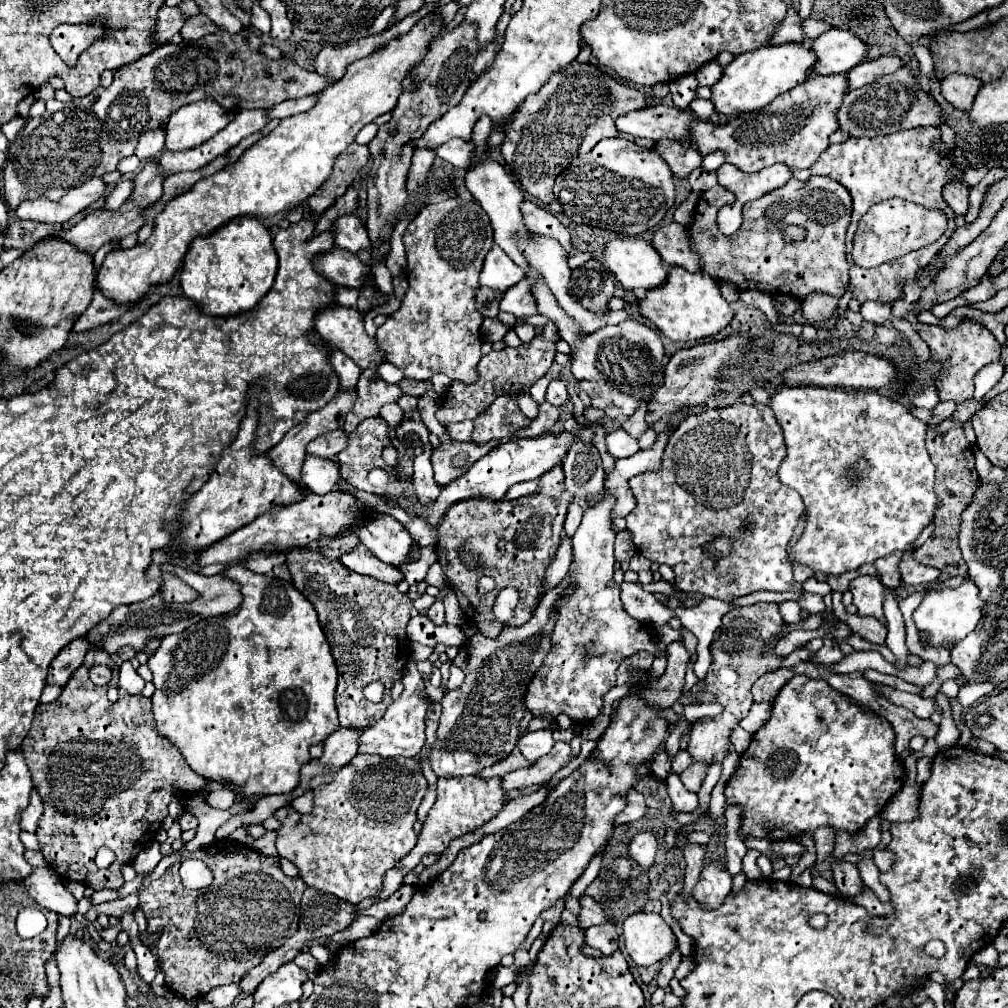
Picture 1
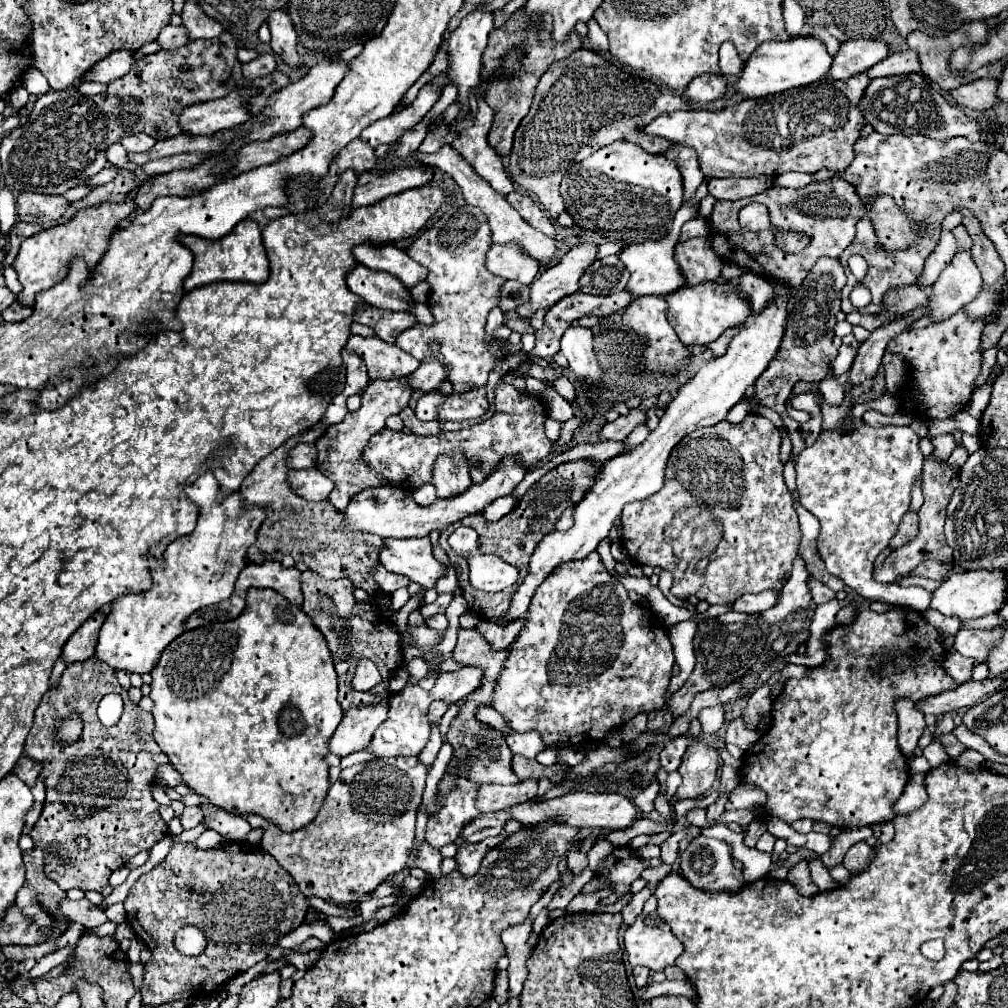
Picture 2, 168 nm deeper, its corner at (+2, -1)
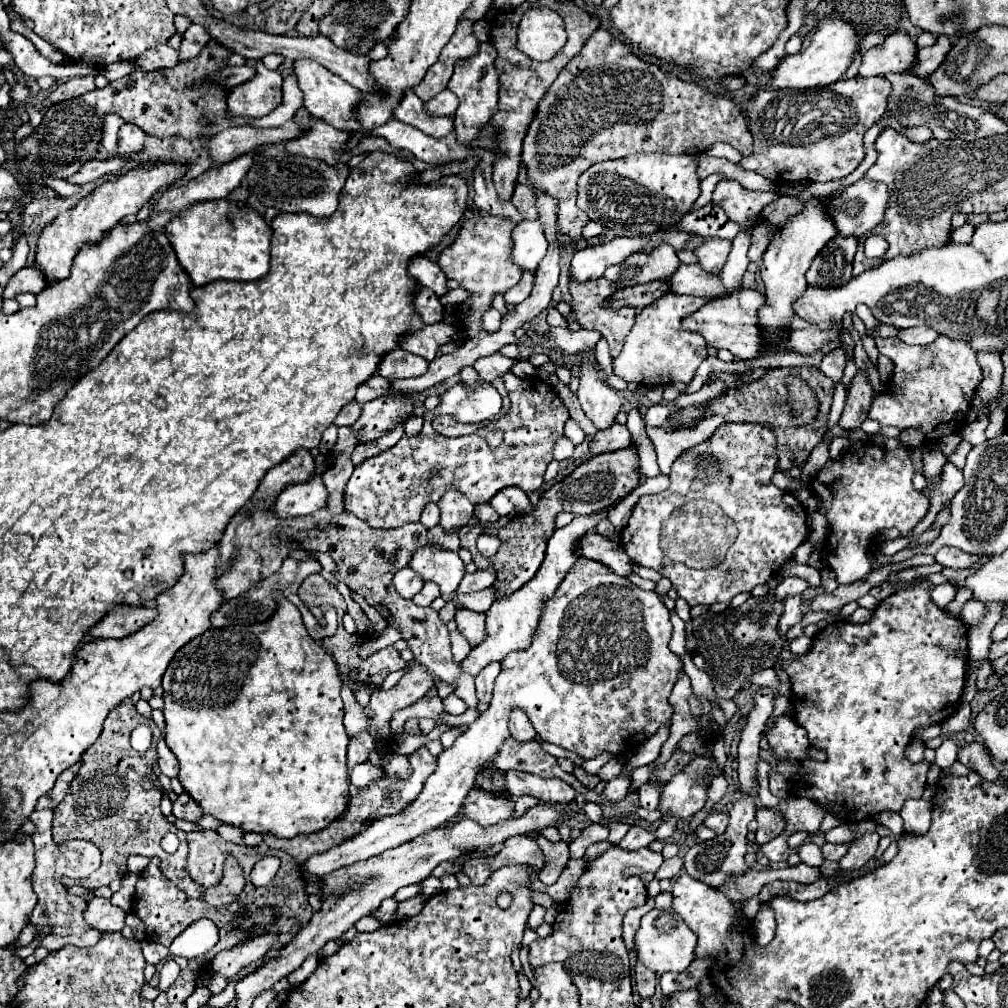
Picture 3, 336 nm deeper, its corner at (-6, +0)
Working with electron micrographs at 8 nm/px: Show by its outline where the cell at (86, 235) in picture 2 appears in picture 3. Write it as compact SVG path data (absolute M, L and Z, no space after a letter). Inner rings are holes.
M157 162L157 164L141 164L127 174L119 176L115 182L105 182L95 188L87 198L83 198L73 210L59 214L55 222L51 222L39 236L37 254L35 254L35 268L45 274L47 286L65 280L69 276L73 258L79 254L83 244L93 244L95 240L103 238L103 234L117 222L121 222L127 214L139 212L143 204L147 204L153 194L165 186L171 186L185 174L185 166Z

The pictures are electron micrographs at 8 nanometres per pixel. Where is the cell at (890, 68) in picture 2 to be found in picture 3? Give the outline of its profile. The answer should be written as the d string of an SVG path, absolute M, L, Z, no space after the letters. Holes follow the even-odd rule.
M941 36L935 46L919 48L917 50L917 60L915 60L913 68L909 70L909 74L927 78L929 74L933 74L941 66L941 62L945 60L945 56L947 56L949 50L951 50L951 42L949 42L947 36Z

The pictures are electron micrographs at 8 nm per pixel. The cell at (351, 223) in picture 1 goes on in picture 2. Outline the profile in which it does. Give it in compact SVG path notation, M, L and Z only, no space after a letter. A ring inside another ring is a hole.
M357 245L353 249L353 255L361 265L373 271L387 271L407 287L415 287L417 283L425 281L429 273L423 265L413 261L405 251L397 249L395 245L385 245L385 247Z

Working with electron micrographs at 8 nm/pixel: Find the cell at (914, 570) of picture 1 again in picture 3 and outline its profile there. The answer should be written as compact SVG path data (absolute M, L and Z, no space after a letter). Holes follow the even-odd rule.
M945 546L935 554L935 562L943 568L971 568L979 562L979 556L971 556L959 548Z

